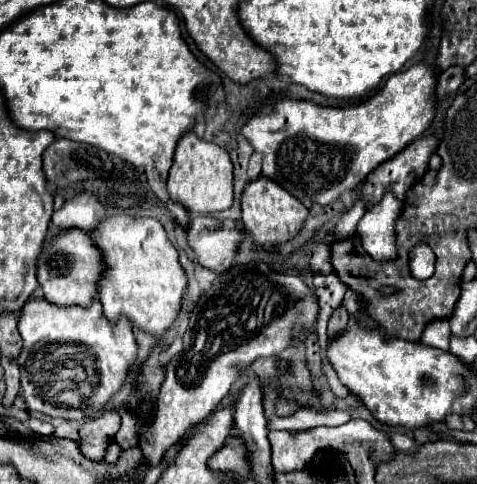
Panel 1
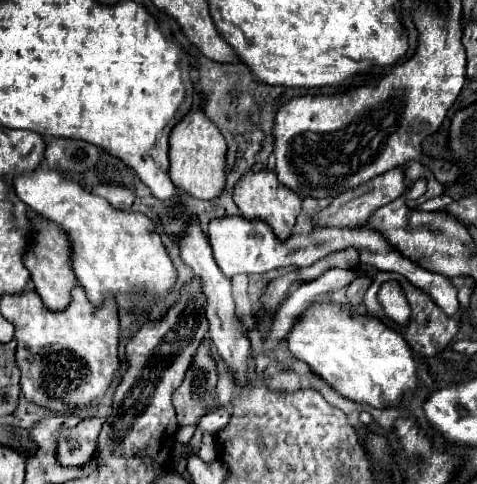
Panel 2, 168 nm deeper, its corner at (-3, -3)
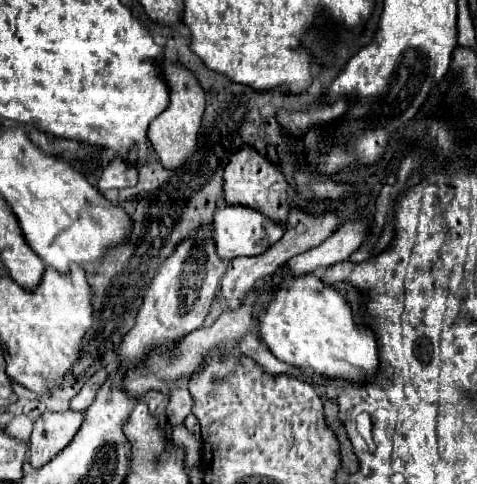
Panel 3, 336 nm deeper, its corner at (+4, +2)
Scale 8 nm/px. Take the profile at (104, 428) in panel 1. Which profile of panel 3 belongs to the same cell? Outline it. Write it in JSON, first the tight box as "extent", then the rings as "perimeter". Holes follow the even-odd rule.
{"extent":[29,412,83,468],"perimeter":[[[45,412],[33,426],[29,442],[29,462],[35,468],[41,468],[53,460],[63,448],[67,448],[73,436],[83,424],[83,412]]]}

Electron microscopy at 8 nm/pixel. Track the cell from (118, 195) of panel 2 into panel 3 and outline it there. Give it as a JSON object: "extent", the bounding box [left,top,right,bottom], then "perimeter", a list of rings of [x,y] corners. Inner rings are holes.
{"extent":[99,158,137,192],"perimeter":[[[115,158],[101,174],[101,180],[99,180],[99,190],[105,192],[105,190],[121,190],[121,188],[127,188],[127,186],[135,186],[137,184],[137,166],[125,162],[123,158]]]}

